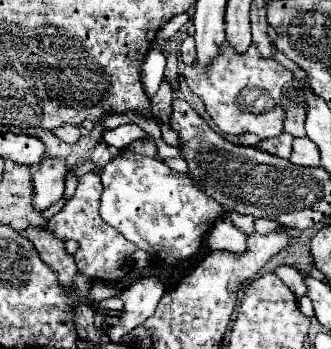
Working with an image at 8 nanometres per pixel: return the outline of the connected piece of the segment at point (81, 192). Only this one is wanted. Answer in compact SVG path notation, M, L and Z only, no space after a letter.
M94 172L84 174L78 180L76 194L66 202L66 206L58 214L54 214L48 220L46 226L62 242L76 240L80 244L80 248L74 254L74 258L81 274L90 279L100 279L102 282L118 281L133 270L134 262L132 254L137 248L130 240L126 240L118 230L114 230L110 224L106 224L100 218L100 212L98 212L98 208L100 208L100 196L102 196L100 176L94 174Z

